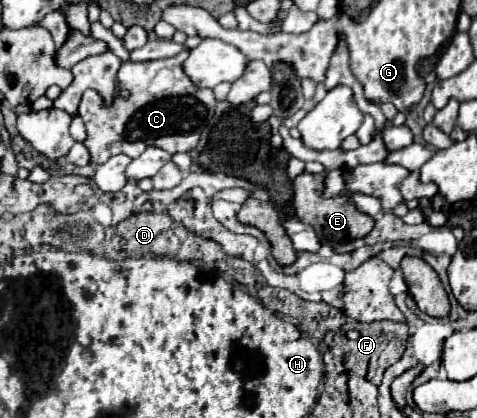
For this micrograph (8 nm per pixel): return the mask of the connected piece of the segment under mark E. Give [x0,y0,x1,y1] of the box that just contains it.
[294,170,374,248]

